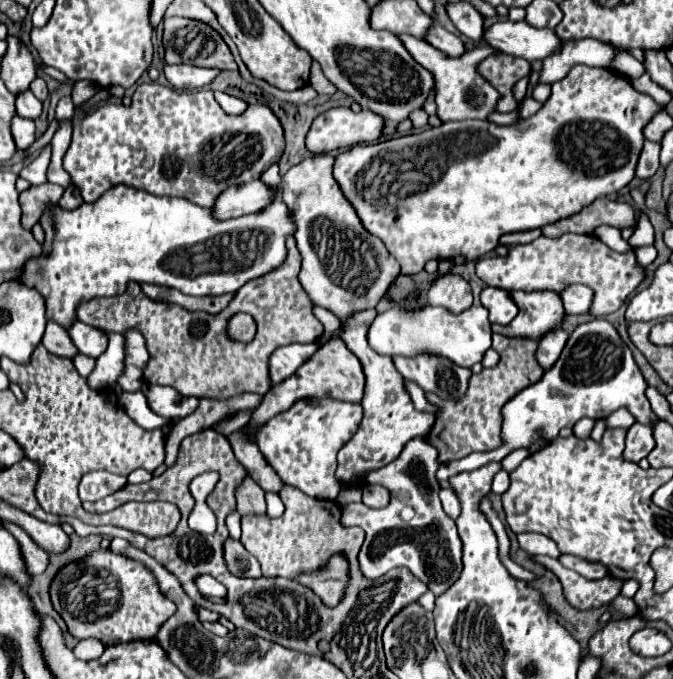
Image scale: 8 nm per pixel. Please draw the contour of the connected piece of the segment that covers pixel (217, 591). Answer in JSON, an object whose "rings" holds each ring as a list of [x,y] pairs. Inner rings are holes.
{"rings":[[[202,575],[195,580],[199,592],[205,592],[207,596],[225,596],[225,586],[217,582],[211,575]]]}

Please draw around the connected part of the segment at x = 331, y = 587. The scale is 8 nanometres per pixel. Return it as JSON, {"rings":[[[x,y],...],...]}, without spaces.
{"rings":[[[337,552],[327,560],[325,566],[309,572],[299,574],[295,580],[309,590],[313,590],[321,602],[329,608],[336,607],[342,600],[344,590],[350,580],[349,561],[343,552]]]}

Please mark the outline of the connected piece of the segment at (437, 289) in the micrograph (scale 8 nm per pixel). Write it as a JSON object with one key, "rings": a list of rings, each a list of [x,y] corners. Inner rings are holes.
{"rings":[[[445,274],[427,292],[427,304],[443,306],[449,312],[461,314],[463,310],[471,308],[471,304],[473,304],[471,286],[467,284],[467,280],[463,280],[457,274]]]}

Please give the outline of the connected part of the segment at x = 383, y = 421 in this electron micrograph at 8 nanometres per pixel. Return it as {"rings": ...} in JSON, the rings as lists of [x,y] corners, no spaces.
{"rings":[[[367,310],[367,312],[361,312],[359,316],[355,316],[355,320],[343,322],[347,326],[347,330],[341,334],[341,340],[345,340],[347,348],[363,364],[365,394],[363,394],[363,402],[361,402],[363,404],[361,426],[337,454],[337,474],[335,476],[341,486],[359,486],[359,482],[355,478],[395,460],[399,456],[399,452],[403,450],[403,446],[407,444],[407,440],[411,440],[415,436],[425,436],[435,422],[435,418],[431,418],[429,414],[415,410],[411,396],[405,390],[403,376],[399,376],[399,372],[393,366],[393,358],[377,354],[367,344],[367,328],[371,326],[375,316],[377,316],[375,310]]]}

